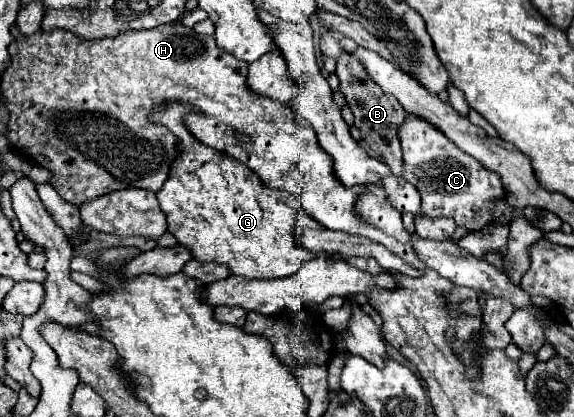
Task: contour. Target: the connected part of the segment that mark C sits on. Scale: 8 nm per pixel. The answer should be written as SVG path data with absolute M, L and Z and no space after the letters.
M406 114L406 120L398 126L398 138L404 154L402 176L420 192L424 216L452 218L456 226L462 226L468 232L480 230L488 224L494 200L500 200L506 194L496 172L490 172L478 160L468 158L466 152L456 148L436 126L414 114Z

